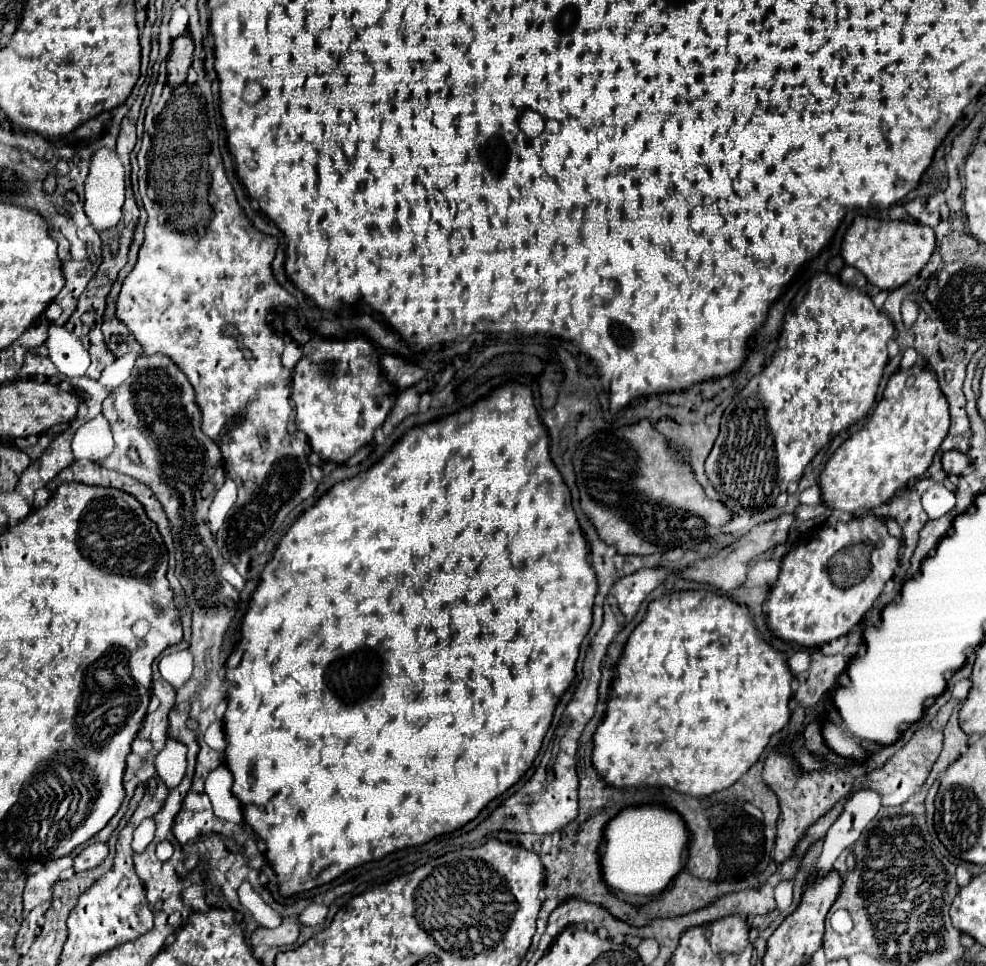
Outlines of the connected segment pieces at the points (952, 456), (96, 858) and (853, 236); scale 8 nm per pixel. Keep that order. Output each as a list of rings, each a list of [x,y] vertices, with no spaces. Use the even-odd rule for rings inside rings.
[[[945,451],[941,457],[941,465],[947,475],[961,475],[969,467],[969,457],[961,451]]]
[[[91,843],[75,857],[75,871],[87,871],[97,867],[107,857],[107,843]]]
[[[855,217],[841,247],[845,263],[859,269],[871,285],[885,291],[893,291],[905,285],[913,275],[919,275],[933,251],[935,233],[931,227],[909,221],[881,221],[873,217]]]

